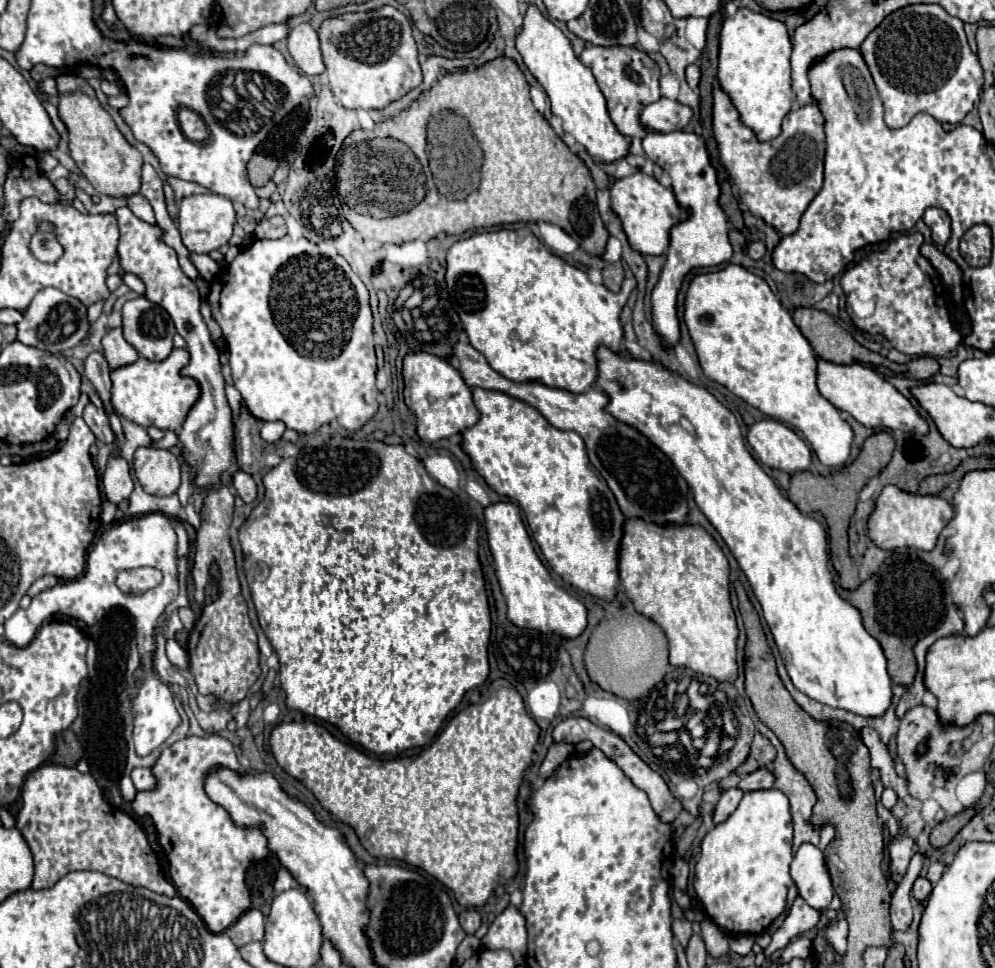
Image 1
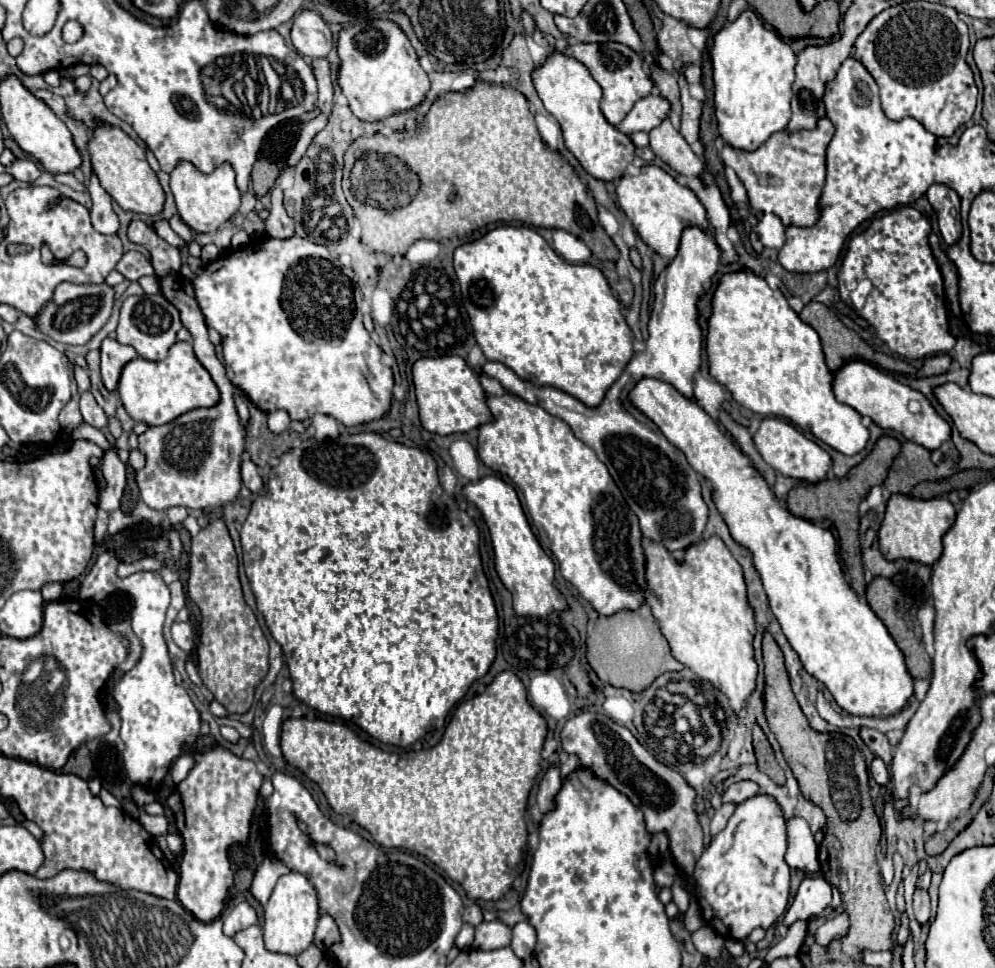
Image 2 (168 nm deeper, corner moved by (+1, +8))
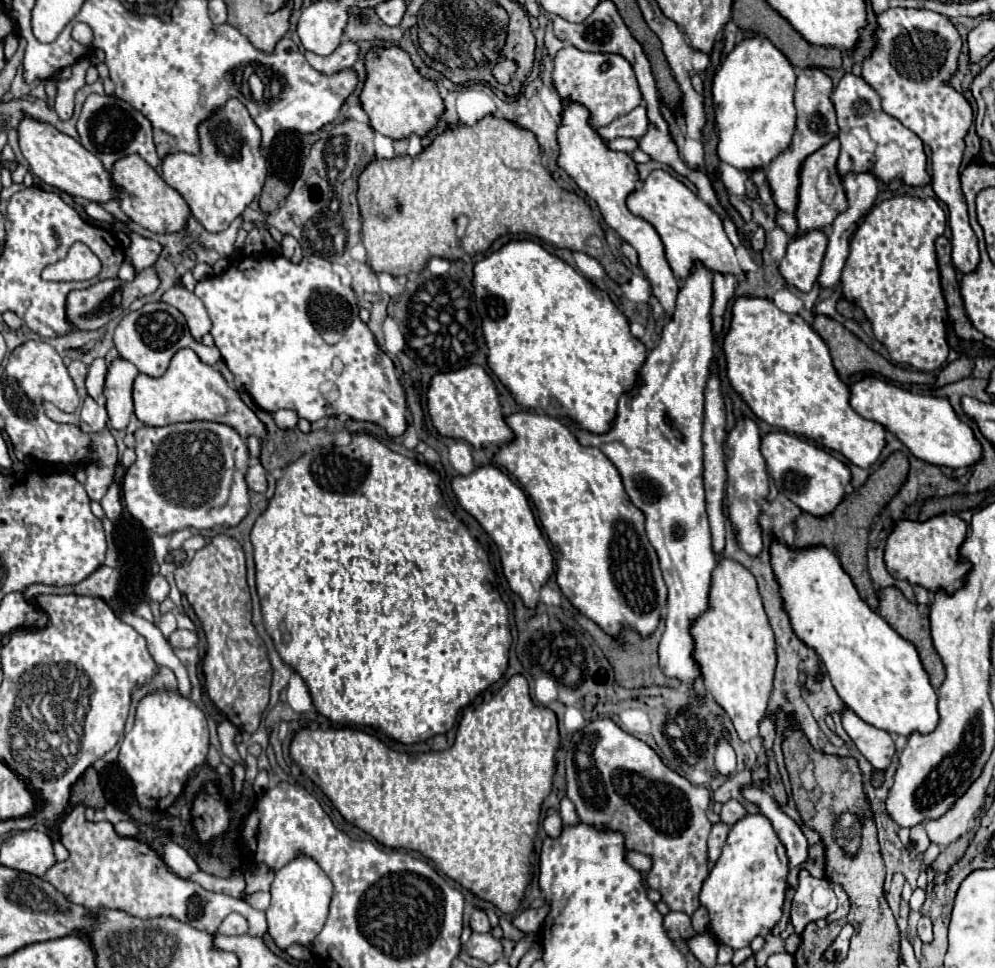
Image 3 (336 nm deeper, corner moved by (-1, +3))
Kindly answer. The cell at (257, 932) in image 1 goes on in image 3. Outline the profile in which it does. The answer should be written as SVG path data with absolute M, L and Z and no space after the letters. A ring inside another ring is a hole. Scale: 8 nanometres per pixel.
M229 913L219 925L221 935L243 935L247 933L247 921L239 913Z

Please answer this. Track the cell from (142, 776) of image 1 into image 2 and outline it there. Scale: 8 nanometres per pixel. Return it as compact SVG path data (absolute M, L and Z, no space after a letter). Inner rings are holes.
M182 755L178 757L172 764L171 775L176 784L187 777L189 770L195 766L195 760L192 756Z

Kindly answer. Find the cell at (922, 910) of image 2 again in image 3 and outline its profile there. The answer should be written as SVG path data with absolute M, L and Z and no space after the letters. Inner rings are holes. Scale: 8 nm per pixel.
M921 917L917 923L917 935L923 943L931 943L933 941L933 929L931 929L931 919L929 917Z

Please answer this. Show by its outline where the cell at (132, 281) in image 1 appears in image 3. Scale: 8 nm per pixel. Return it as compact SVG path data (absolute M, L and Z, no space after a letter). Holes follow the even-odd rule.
M173 287L169 291L165 291L163 295L163 301L177 307L179 311L183 311L185 319L187 319L187 325L189 325L189 331L193 333L193 337L199 341L205 333L211 331L211 319L201 303L201 299L187 291L185 287Z

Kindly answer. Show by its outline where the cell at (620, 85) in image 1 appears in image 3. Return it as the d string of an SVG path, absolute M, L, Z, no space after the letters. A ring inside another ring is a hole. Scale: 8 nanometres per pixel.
M565 45L553 59L553 85L563 105L581 103L589 111L589 125L605 127L617 117L639 107L641 91L633 67L613 53L585 53L573 45Z

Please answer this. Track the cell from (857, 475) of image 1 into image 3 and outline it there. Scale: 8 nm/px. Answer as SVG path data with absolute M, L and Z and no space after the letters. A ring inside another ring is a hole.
M897 451L893 453L871 477L869 481L853 491L851 495L847 495L843 499L843 503L829 515L829 517L813 517L809 513L801 513L795 521L795 547L797 549L805 549L805 547L817 547L817 545L823 545L823 547L833 547L839 555L839 561L841 561L841 567L845 569L845 573L851 577L855 589L859 591L861 599L873 609L877 611L879 607L879 599L877 599L877 593L873 589L873 583L871 583L871 577L869 577L869 571L865 571L865 565L867 565L867 539L869 539L869 527L871 527L871 521L875 515L881 513L881 509L891 501L893 495L899 493L901 485L905 483L907 479L907 473L909 473L909 459Z

